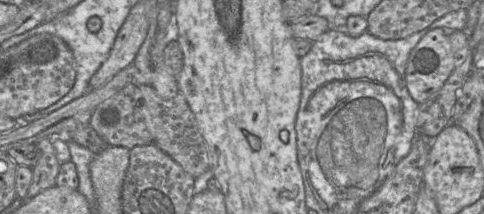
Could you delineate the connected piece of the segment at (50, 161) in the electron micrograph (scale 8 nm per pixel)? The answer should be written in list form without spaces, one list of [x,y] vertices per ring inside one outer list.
[[[45,138],[36,144],[38,158],[32,167],[33,178],[28,189],[27,198],[32,198],[56,184],[57,175],[60,169],[51,139]]]

